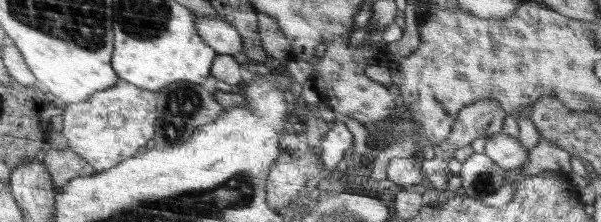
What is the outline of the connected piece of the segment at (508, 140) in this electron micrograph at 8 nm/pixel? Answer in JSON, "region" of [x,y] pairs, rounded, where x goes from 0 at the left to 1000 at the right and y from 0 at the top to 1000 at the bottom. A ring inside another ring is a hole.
{"region":[[[835,590],[809,622],[805,685],[837,766],[857,766],[880,725],[880,671],[869,662],[862,617],[850,617]]]}

